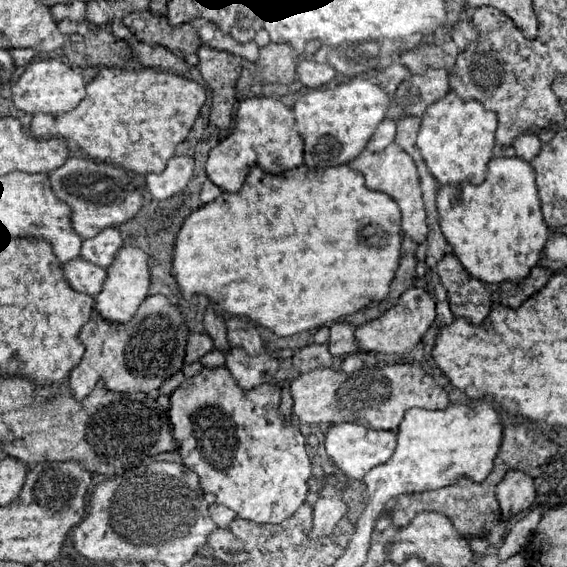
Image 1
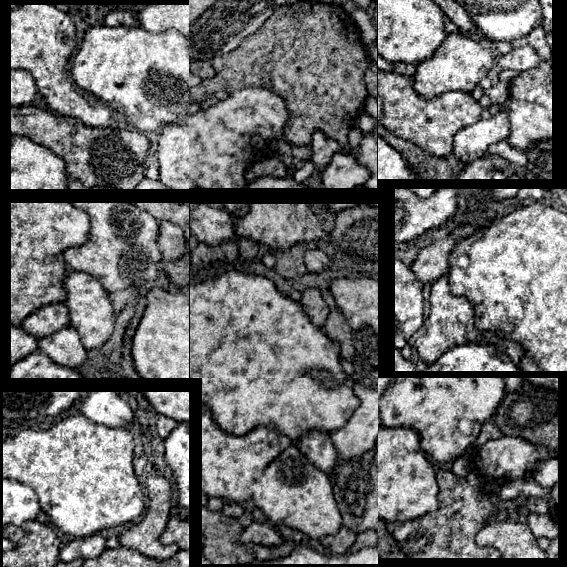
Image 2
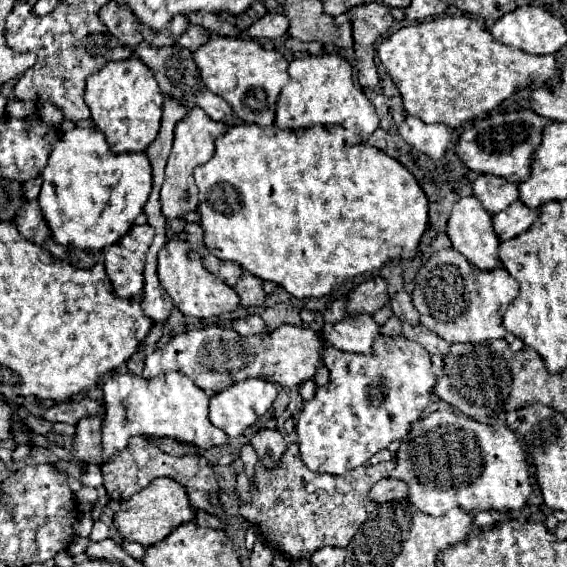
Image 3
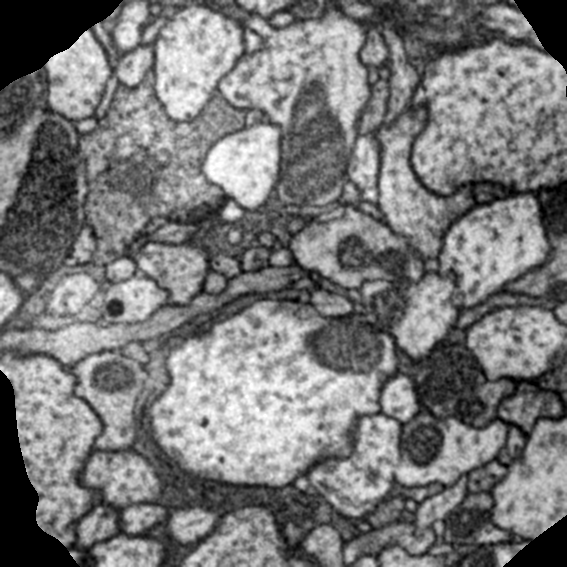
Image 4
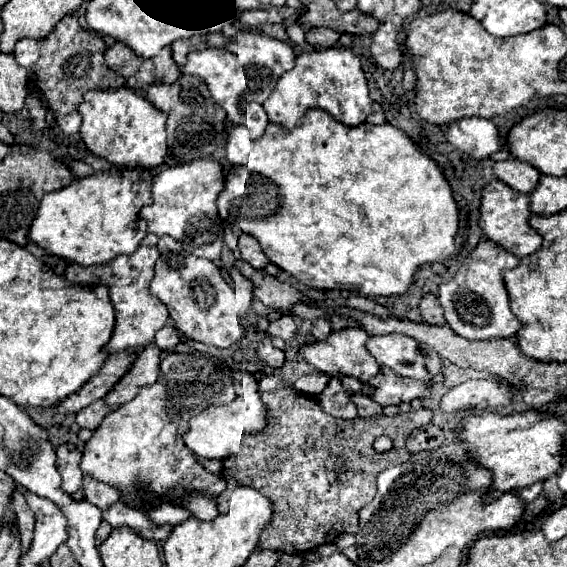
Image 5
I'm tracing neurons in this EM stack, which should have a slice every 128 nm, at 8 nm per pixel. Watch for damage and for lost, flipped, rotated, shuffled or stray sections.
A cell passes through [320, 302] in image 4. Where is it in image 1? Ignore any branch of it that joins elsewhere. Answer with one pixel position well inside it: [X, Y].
[341, 342]

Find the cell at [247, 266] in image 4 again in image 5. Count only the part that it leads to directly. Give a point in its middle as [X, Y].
[286, 327]

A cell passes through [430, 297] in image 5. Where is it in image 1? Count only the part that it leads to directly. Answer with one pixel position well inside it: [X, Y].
[198, 344]

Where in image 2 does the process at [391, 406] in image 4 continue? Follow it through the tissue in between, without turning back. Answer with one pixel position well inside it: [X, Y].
[317, 446]

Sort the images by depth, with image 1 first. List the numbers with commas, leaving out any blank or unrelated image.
1, 3, 2, 5, 4

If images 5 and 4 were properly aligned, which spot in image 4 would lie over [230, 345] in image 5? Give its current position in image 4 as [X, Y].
[305, 228]

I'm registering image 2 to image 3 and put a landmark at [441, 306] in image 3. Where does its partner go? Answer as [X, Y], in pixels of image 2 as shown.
[144, 245]

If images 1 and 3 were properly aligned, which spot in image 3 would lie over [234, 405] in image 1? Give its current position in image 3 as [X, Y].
[359, 359]

